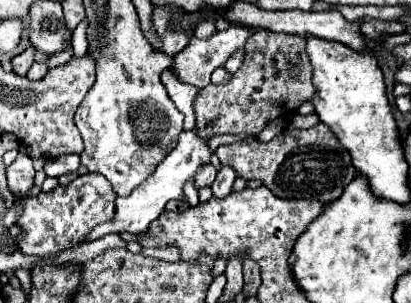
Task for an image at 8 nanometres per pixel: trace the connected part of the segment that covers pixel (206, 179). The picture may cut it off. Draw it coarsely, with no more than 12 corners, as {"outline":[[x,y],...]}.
{"outline":[[214,165],[202,167],[194,177],[196,187],[212,185],[216,179]]}

